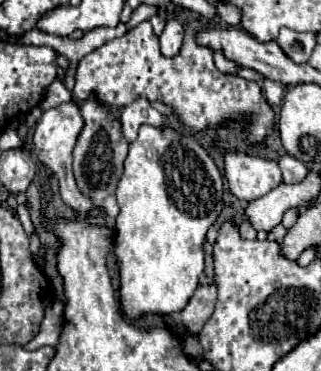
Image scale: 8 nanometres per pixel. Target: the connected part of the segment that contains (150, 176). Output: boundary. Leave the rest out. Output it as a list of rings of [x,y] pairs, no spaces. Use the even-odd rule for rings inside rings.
[[[142,125],[138,139],[130,143],[124,173],[116,187],[120,213],[114,225],[114,255],[120,265],[120,305],[128,319],[142,315],[172,315],[192,299],[198,277],[204,271],[204,239],[222,211],[222,177],[206,149],[188,133]]]

